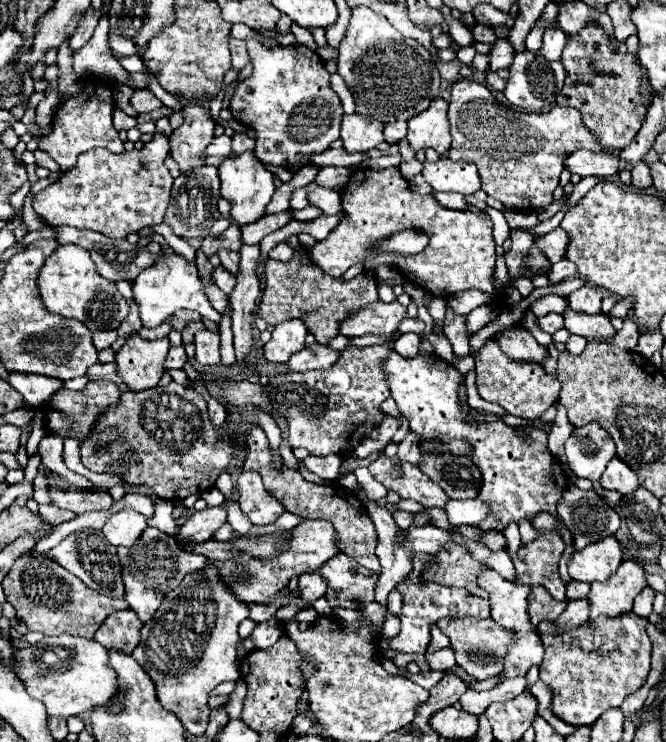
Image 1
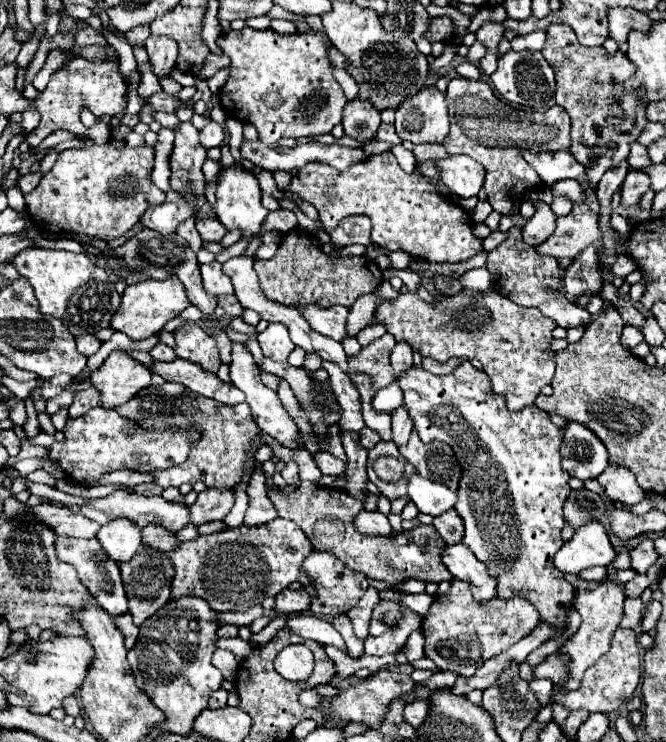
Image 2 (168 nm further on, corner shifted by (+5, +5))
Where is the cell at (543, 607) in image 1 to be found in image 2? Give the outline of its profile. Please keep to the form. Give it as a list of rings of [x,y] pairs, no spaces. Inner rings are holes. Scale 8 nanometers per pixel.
[[[455,578],[449,592],[437,596],[429,608],[429,614],[423,618],[425,656],[431,658],[439,670],[449,670],[459,676],[473,676],[479,664],[511,648],[511,644],[527,636],[527,632],[531,632],[539,622],[539,612],[529,600],[515,596],[509,600],[495,598],[487,604],[479,604],[471,596],[469,584]]]

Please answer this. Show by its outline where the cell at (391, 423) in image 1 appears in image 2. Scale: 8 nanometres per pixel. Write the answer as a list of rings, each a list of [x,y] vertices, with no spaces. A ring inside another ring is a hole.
[[[363,428],[361,432],[359,432],[359,436],[361,436],[361,444],[363,444],[363,448],[373,448],[377,442],[379,442],[379,434],[377,432],[371,432],[371,428]]]

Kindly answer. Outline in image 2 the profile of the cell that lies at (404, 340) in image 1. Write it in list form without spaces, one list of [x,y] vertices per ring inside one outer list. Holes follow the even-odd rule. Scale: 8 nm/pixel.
[[[395,344],[393,348],[393,354],[391,354],[391,364],[395,368],[395,374],[401,374],[405,372],[407,368],[413,366],[413,352],[411,352],[411,346],[409,344]]]

